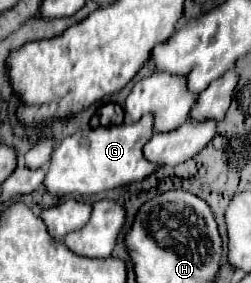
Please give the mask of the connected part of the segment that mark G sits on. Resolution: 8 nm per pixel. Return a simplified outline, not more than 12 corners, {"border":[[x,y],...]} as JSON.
{"border":[[151,115],[79,129],[53,149],[53,197],[93,195],[159,169]]}

